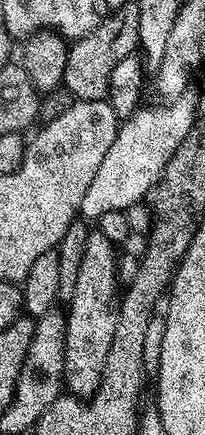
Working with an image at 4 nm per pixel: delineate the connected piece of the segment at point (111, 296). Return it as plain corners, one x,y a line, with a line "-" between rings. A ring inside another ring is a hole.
98,229
92,230
85,241
85,254
81,261
81,270
77,276
77,286
73,288
73,297
66,304
65,314
65,361
63,362
63,382
70,394
89,399
99,387
105,369
105,357
109,357
109,345
113,341
113,332
117,326
117,313
121,298
121,280
119,278
120,256
115,255
116,244
105,237

